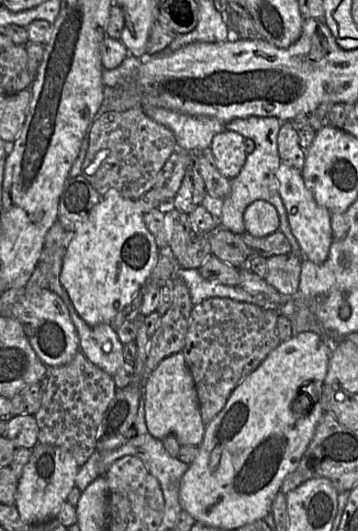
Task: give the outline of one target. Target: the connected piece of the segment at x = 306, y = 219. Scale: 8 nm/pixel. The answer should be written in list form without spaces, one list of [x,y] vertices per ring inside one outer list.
[[[281,162],[276,171],[276,178],[279,181],[279,193],[287,211],[291,231],[304,257],[318,265],[324,263],[332,243],[331,212],[316,202],[312,190],[306,185],[298,169]]]

